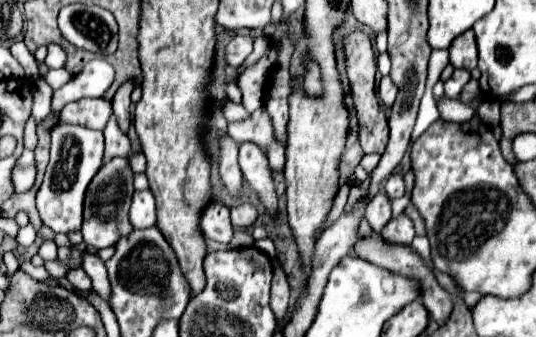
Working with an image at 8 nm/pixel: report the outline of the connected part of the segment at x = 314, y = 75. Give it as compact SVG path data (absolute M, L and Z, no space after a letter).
M305 60L305 76L303 86L309 96L321 96L323 94L323 82L321 82L321 68L313 60Z

